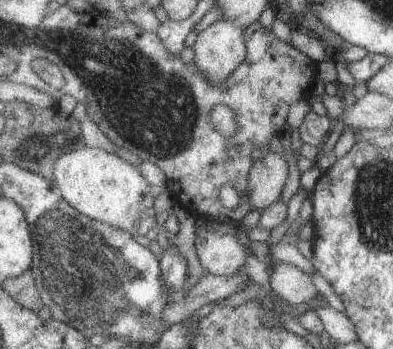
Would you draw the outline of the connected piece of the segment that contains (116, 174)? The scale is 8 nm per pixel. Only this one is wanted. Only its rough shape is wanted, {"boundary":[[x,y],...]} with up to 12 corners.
{"boundary":[[88,145],[56,163],[81,213],[136,237],[159,223],[139,167]]}

